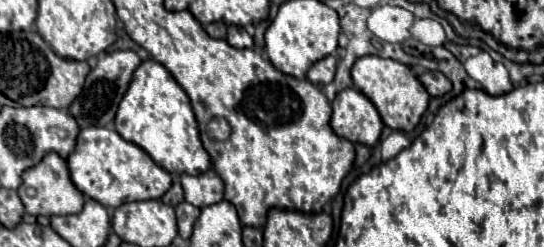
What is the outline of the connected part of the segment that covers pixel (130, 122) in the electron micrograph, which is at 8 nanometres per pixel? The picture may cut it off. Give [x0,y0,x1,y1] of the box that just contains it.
[115,59,211,175]

